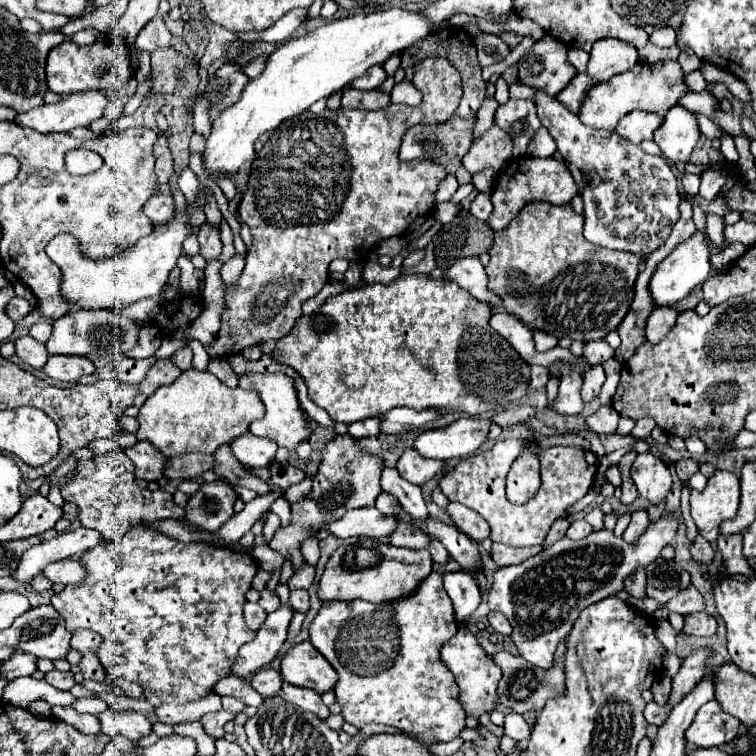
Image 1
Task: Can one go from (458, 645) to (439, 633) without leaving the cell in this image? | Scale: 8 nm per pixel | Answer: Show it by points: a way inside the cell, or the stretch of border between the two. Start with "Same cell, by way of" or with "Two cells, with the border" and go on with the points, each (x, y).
Two cells, with the border (459, 624), (457, 633), (447, 643), (442, 645), (439, 654), (439, 660), (442, 660), (447, 672), (450, 672), (451, 676), (453, 676), (455, 685)

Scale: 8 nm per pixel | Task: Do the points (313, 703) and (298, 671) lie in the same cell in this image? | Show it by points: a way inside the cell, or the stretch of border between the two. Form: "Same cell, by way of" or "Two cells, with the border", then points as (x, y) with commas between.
Two cells, with the border (283, 680), (286, 680), (288, 683), (291, 683), (296, 687), (303, 687), (314, 690), (315, 692), (318, 692), (321, 696)

